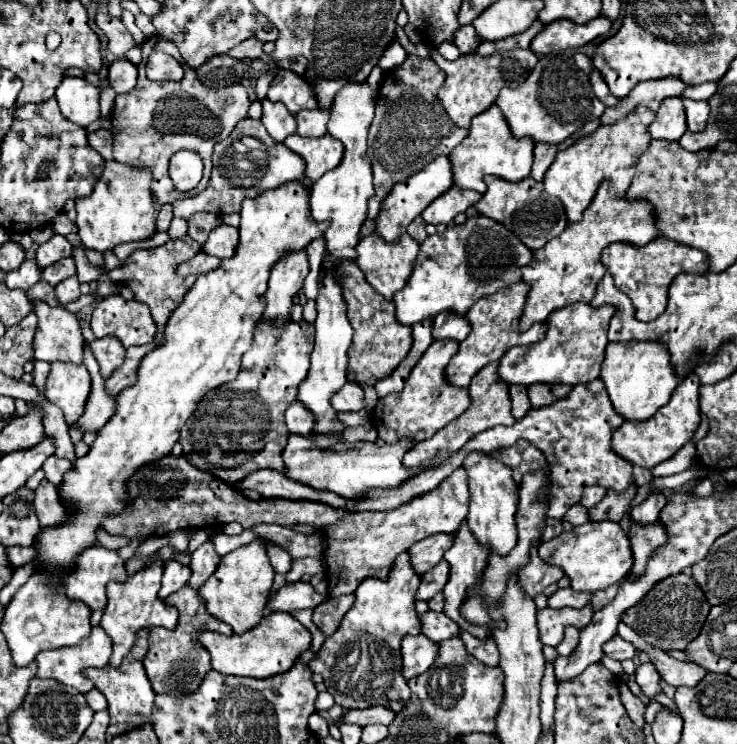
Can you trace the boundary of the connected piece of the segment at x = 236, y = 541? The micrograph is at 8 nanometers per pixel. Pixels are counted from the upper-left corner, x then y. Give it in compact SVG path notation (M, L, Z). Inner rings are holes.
M244 530L244 532L238 534L238 536L228 536L228 534L222 532L222 534L218 534L216 540L214 540L214 548L216 548L216 552L218 552L220 556L224 556L224 554L228 554L228 552L240 548L240 546L246 546L246 544L252 542L252 540L256 540L256 536L254 536L252 530Z

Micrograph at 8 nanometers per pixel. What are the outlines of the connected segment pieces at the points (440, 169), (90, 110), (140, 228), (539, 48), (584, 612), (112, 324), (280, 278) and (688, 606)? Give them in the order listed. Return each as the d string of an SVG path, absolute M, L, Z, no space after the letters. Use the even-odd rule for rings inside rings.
M438 156L424 170L416 172L416 176L410 176L408 180L400 182L400 184L396 184L396 188L392 188L392 192L384 200L384 206L376 218L376 226L378 226L376 232L382 234L384 240L396 240L402 232L406 232L408 224L416 216L420 216L430 202L434 202L440 194L450 190L452 184L454 184L454 176L452 176L452 166L450 166L450 156Z
M66 76L56 88L56 100L64 118L82 128L100 118L100 88L88 84L84 78Z
M116 160L106 162L94 192L76 200L76 226L82 244L96 252L108 252L124 242L148 240L156 232L156 208L150 192L150 182L152 174L148 170L132 168Z
M598 16L588 24L572 24L570 20L556 20L544 26L544 30L532 40L530 50L538 54L548 54L548 52L562 52L566 48L580 48L592 42L594 38L608 34L610 26L612 24L608 22L608 18L604 20L602 16Z
M586 604L584 608L562 608L552 610L544 608L538 612L538 630L540 630L540 642L548 646L556 646L564 638L566 626L584 628L592 620L592 604Z
M120 294L106 296L98 302L90 328L96 338L116 336L124 348L148 344L156 336L156 322L150 308L138 300L124 300Z
M306 250L288 252L272 266L268 292L264 296L266 298L264 318L272 318L276 326L280 326L290 318L292 298L302 288L308 272L310 268L308 268Z
M676 574L658 582L634 608L626 610L622 622L634 628L640 636L650 638L648 644L662 650L684 650L702 630L710 604L706 602L700 586L692 576Z

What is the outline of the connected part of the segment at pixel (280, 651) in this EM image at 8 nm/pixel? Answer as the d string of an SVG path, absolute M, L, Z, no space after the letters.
M272 612L260 620L258 626L244 634L224 636L218 632L200 632L200 644L212 656L212 668L220 674L250 676L250 678L270 678L288 672L302 652L310 648L312 634L288 612Z

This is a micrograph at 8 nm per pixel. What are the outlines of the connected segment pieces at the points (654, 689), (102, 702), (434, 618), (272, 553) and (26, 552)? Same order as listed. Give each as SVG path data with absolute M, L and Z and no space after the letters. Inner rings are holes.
M642 664L636 670L636 682L640 684L640 688L644 690L644 694L648 698L654 698L654 694L660 692L660 674L656 672L654 664Z
M92 688L88 694L86 694L86 700L88 700L88 706L98 712L98 710L106 710L106 698L104 694L98 690L98 688Z
M426 612L420 616L422 620L422 634L428 636L432 642L440 644L442 640L448 640L452 636L458 636L460 628L454 620L450 620L444 612Z
M268 544L268 556L272 560L272 566L278 574L288 574L290 566L292 566L292 558L286 550L282 550L280 546L276 544Z
M12 546L6 550L8 552L8 560L12 562L12 566L22 566L22 564L28 564L36 558L36 548L30 546L30 548L22 548L22 546Z

